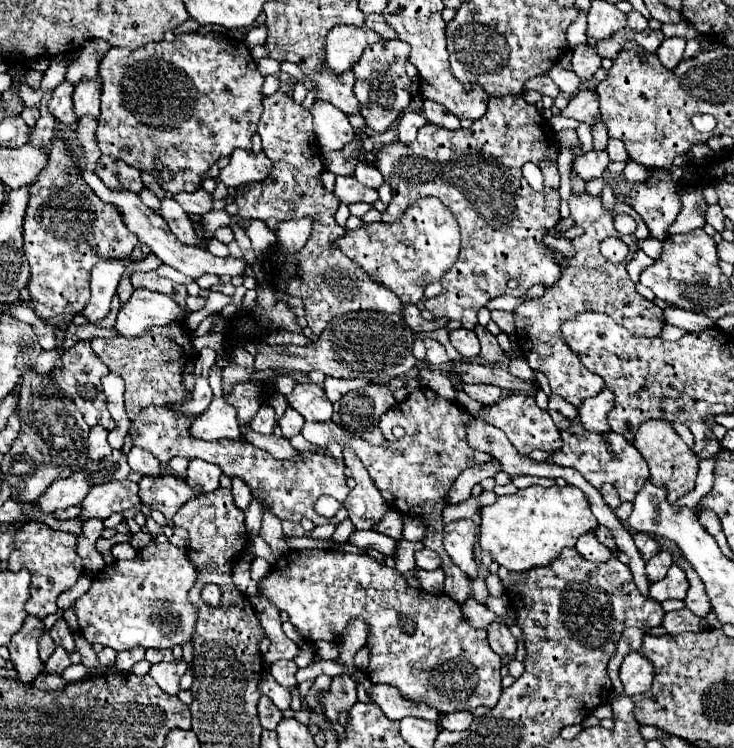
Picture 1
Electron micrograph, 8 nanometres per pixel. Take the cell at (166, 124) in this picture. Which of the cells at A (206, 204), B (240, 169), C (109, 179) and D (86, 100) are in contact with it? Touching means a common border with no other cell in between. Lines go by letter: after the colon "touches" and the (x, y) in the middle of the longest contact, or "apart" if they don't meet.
A: touches (187, 191)
B: touches (241, 149)
C: touches (122, 160)
D: touches (99, 95)

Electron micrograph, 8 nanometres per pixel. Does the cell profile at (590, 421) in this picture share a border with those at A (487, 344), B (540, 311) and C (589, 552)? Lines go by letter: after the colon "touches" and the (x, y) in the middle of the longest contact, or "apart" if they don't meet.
A: apart
B: touches (591, 396)
C: apart

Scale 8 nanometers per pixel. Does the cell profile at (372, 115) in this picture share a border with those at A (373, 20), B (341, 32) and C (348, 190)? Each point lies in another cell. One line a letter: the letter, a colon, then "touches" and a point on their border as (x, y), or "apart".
A: touches (388, 39)
B: touches (362, 53)
C: apart

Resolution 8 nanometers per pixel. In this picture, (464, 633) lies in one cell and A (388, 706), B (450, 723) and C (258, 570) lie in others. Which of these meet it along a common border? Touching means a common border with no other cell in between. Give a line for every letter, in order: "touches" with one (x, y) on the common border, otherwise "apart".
A: touches (408, 699)
B: touches (456, 711)
C: touches (266, 575)

